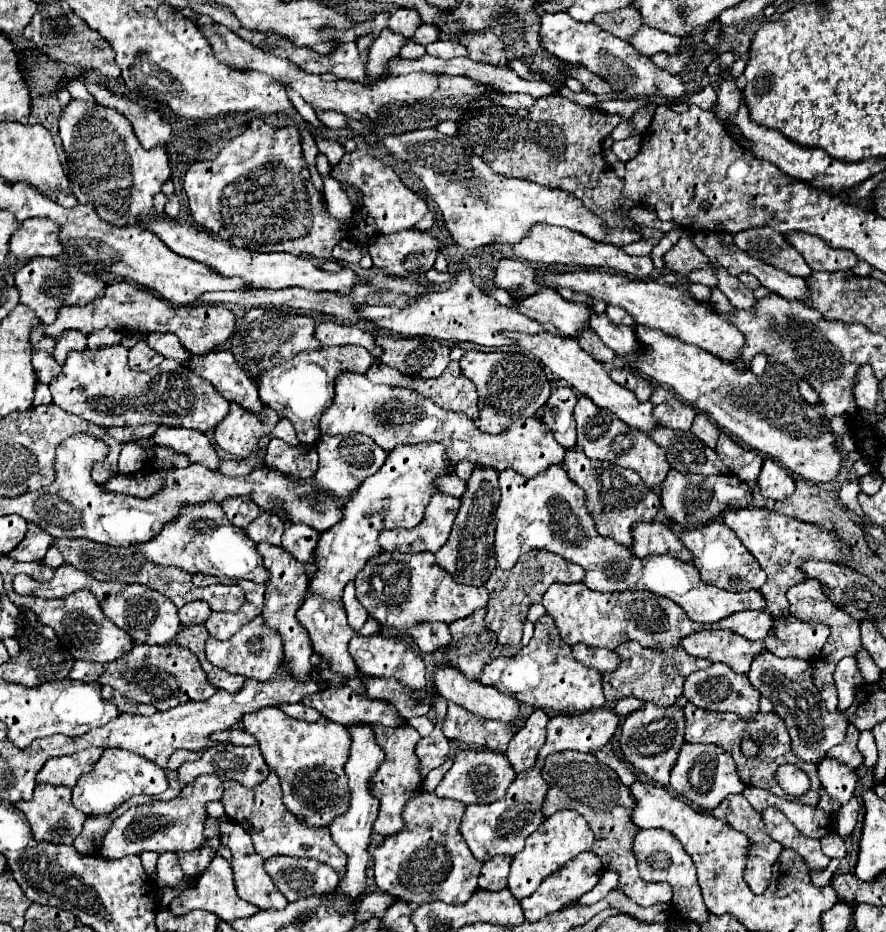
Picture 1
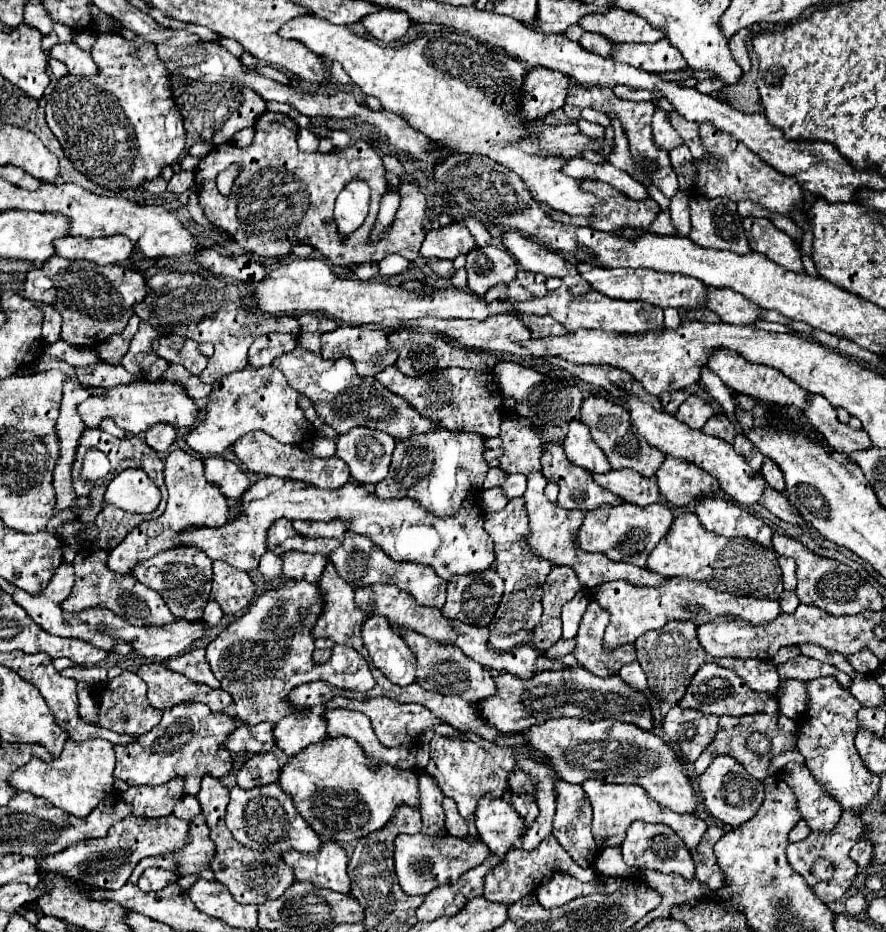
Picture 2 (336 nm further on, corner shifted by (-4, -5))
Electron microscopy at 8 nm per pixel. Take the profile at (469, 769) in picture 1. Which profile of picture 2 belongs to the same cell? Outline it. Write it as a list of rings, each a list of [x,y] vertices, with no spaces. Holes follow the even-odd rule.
[[[435,734],[431,741],[427,772],[439,780],[443,794],[451,796],[457,802],[459,814],[463,818],[471,818],[481,796],[489,794],[495,798],[509,798],[509,776],[513,772],[513,766],[515,762],[511,762],[511,754],[493,742],[487,742],[483,738]]]

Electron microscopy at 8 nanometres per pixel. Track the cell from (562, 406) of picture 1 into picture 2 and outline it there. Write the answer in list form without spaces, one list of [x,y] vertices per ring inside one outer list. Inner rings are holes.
[[[571,420],[567,424],[567,438],[563,442],[563,448],[565,448],[567,458],[573,464],[577,464],[589,472],[611,470],[607,458],[601,454],[599,446],[595,446],[595,442],[591,440],[589,426],[581,420]]]

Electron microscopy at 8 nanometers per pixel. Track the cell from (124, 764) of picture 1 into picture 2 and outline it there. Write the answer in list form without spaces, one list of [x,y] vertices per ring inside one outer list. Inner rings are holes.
[[[179,704],[165,710],[159,726],[139,736],[131,746],[115,746],[117,766],[113,774],[129,786],[159,786],[175,776],[183,776],[189,780],[189,794],[197,794],[203,774],[221,778],[231,770],[233,758],[223,746],[223,738],[227,738],[227,734],[231,734],[235,728],[237,724],[231,716],[213,714],[205,704]]]

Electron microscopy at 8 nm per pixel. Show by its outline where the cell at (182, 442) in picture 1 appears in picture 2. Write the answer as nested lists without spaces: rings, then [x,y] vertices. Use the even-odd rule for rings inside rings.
[[[185,450],[169,452],[169,456],[165,458],[165,486],[169,490],[169,500],[167,500],[167,508],[165,508],[163,516],[159,516],[157,520],[141,522],[115,548],[111,548],[109,556],[107,556],[109,570],[119,572],[119,574],[129,574],[131,566],[135,566],[137,562],[151,558],[159,550],[173,548],[175,546],[173,536],[179,530],[193,526],[193,524],[223,526],[229,520],[227,500],[221,494],[219,486],[211,484],[205,478],[205,464],[203,464],[201,456],[197,456],[193,452],[185,452]]]

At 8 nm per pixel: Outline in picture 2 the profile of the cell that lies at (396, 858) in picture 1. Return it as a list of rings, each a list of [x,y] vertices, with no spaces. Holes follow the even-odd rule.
[[[399,834],[395,838],[395,872],[399,886],[405,894],[429,894],[433,888],[457,882],[467,870],[483,864],[491,858],[491,850],[479,836],[457,838],[451,834],[425,836],[425,834]]]

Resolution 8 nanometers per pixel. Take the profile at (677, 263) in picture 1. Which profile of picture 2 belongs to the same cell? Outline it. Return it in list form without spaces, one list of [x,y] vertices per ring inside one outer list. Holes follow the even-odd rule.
[[[707,286],[707,308],[719,314],[723,322],[729,324],[753,324],[759,320],[759,306],[755,306],[751,300],[743,298],[735,290],[727,288],[715,288]]]

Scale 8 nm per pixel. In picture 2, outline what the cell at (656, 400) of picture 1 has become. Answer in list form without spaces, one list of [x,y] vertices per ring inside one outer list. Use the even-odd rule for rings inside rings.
[[[685,390],[663,392],[663,394],[659,396],[659,400],[661,400],[661,404],[663,404],[663,410],[665,410],[665,412],[675,414],[675,412],[677,412],[677,408],[679,408],[679,404],[681,404],[683,400],[687,400],[687,392],[685,392]]]

